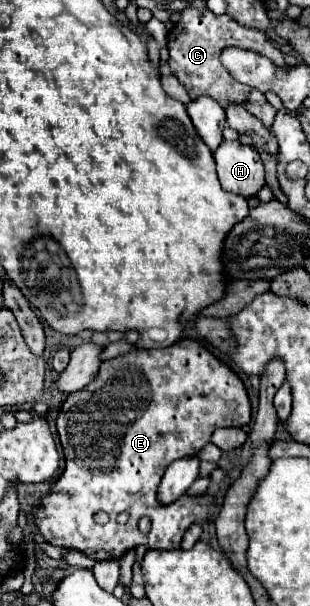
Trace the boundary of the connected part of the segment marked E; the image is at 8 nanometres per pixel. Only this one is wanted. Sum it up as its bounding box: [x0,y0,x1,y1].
[32,339,252,561]

